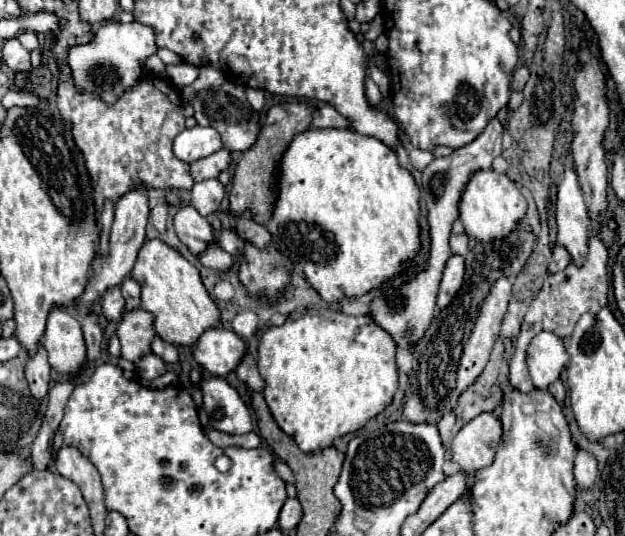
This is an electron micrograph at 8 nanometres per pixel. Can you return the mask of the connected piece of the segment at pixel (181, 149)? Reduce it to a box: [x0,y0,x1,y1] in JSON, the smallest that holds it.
[174,127,222,163]

